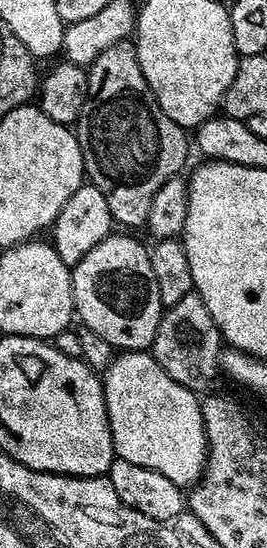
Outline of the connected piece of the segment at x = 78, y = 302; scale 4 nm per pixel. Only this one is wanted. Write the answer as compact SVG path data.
M132 233L108 234L99 240L99 244L95 244L95 248L91 248L91 252L87 252L87 256L83 256L83 260L79 260L77 266L72 267L73 309L80 325L91 328L91 332L99 332L99 336L103 336L103 340L107 340L107 344L118 351L148 351L155 340L163 307L159 300L159 284L155 284L155 272L151 272L149 250L139 239L129 234Z

